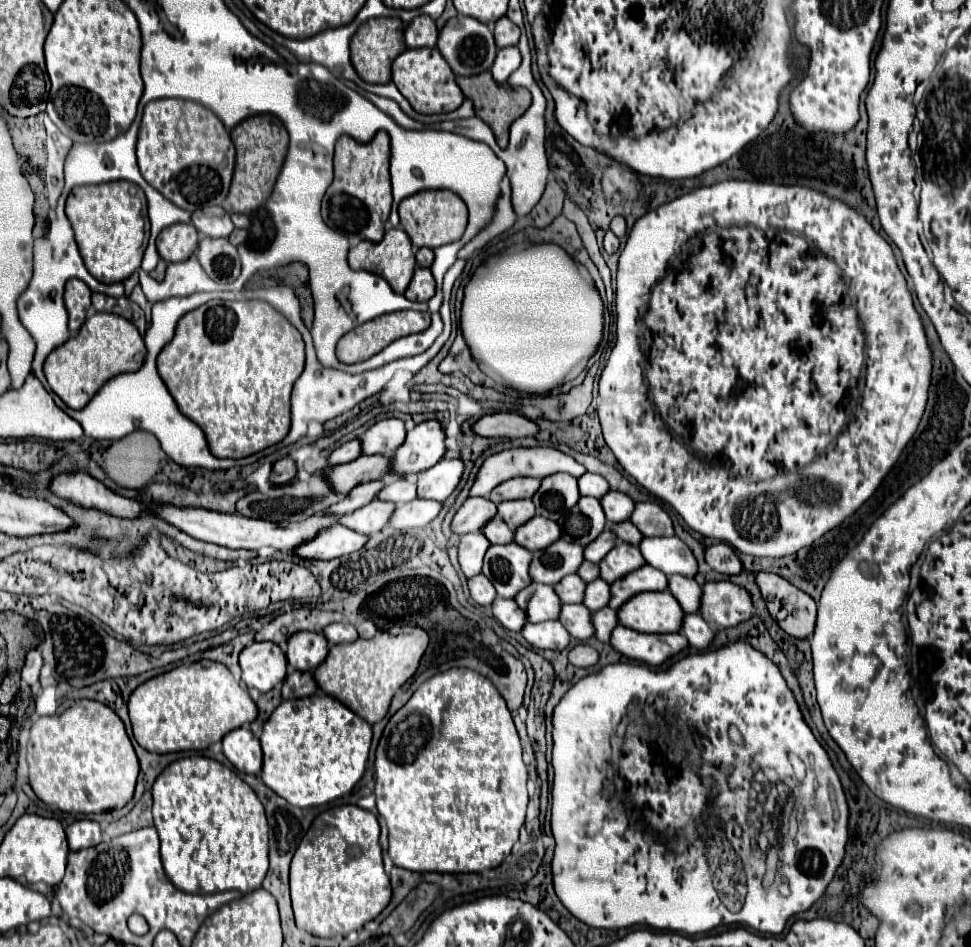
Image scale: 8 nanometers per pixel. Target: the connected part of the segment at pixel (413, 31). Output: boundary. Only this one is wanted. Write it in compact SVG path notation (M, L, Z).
M421 14L413 18L413 22L405 28L405 44L407 48L435 48L437 44L437 26L435 22Z

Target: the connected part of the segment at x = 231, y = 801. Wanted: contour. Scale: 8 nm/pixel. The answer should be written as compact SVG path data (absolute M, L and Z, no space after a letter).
M189 756L171 762L155 780L153 788L153 820L161 840L161 858L167 878L183 892L225 892L257 890L269 868L269 838L263 804L255 792L227 766L205 758Z

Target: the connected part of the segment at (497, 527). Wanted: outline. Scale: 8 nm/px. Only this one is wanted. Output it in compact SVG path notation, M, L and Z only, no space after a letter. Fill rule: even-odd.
M491 518L483 528L481 534L491 542L491 544L507 544L513 540L513 530L509 530L509 526L499 518Z

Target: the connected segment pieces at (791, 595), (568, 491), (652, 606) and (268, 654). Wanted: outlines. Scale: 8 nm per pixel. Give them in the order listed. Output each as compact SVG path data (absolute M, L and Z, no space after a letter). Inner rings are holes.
M757 572L753 578L761 590L763 600L767 602L769 614L789 636L807 638L813 634L817 604L811 596L803 594L777 574Z
M559 472L543 478L539 490L531 500L539 516L557 522L577 504L579 496L581 494L577 490L577 478Z
M669 590L639 592L617 610L617 620L621 626L647 634L679 632L681 618L683 610Z
M253 642L239 654L239 664L243 670L241 680L249 688L269 692L273 686L283 682L287 658L273 642Z

